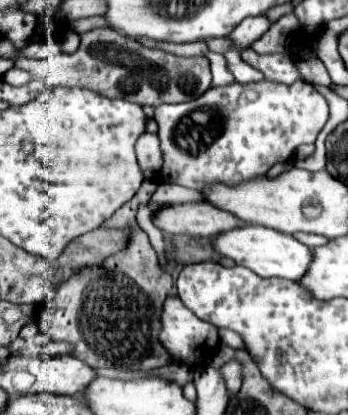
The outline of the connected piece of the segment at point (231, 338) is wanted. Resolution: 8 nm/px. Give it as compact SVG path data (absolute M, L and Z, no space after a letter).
M219 329L219 339L221 343L233 347L233 349L243 349L243 343L241 343L241 337L229 329Z

